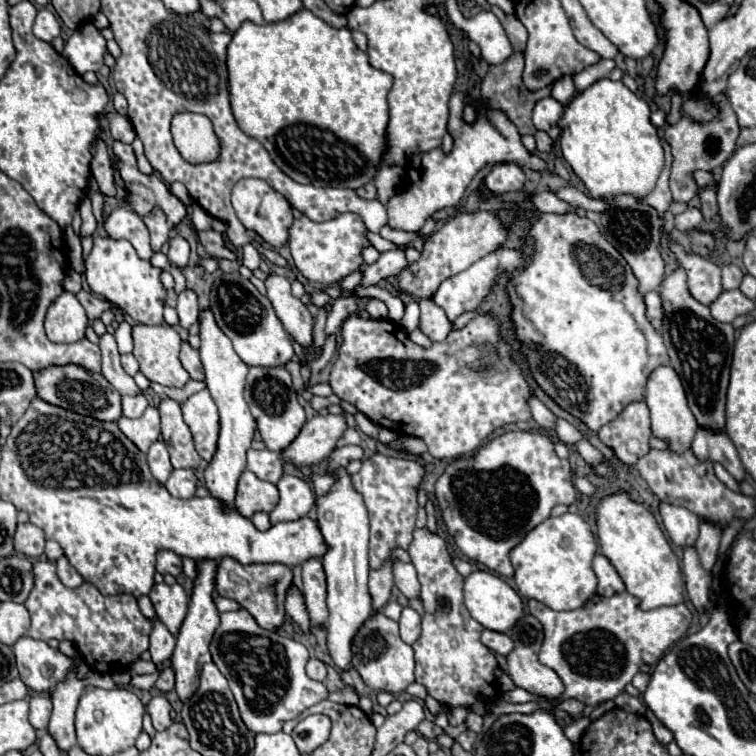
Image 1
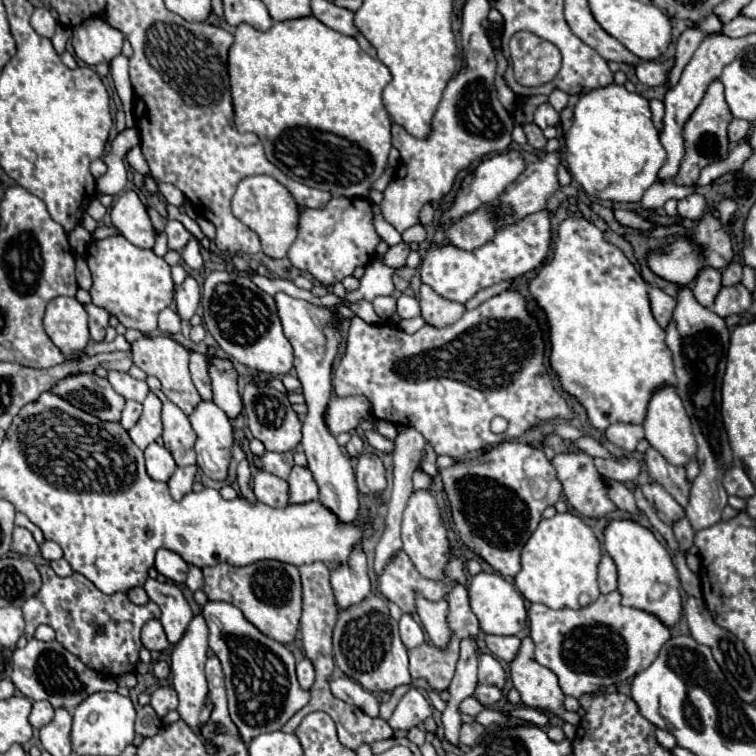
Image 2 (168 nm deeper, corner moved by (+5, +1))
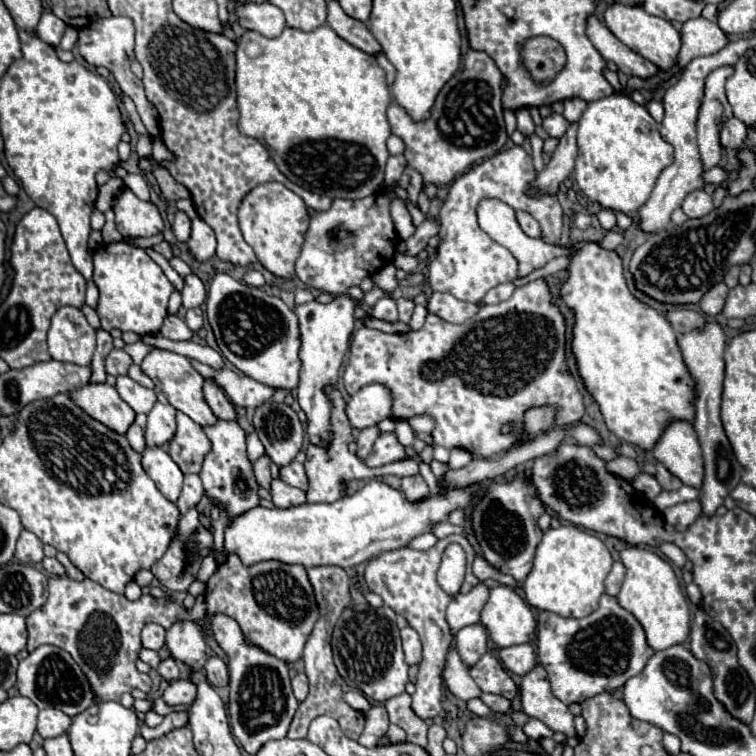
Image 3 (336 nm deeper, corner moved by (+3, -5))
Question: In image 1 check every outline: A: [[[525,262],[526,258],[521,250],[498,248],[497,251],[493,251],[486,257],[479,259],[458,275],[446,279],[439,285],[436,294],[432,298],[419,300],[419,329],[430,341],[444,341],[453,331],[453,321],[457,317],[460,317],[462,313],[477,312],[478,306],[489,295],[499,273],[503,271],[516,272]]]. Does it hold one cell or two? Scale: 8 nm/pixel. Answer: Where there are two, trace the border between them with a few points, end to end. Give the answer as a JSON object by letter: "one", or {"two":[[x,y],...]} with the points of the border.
{"A":{"two":[[432,298],[445,316],[452,322]]}}

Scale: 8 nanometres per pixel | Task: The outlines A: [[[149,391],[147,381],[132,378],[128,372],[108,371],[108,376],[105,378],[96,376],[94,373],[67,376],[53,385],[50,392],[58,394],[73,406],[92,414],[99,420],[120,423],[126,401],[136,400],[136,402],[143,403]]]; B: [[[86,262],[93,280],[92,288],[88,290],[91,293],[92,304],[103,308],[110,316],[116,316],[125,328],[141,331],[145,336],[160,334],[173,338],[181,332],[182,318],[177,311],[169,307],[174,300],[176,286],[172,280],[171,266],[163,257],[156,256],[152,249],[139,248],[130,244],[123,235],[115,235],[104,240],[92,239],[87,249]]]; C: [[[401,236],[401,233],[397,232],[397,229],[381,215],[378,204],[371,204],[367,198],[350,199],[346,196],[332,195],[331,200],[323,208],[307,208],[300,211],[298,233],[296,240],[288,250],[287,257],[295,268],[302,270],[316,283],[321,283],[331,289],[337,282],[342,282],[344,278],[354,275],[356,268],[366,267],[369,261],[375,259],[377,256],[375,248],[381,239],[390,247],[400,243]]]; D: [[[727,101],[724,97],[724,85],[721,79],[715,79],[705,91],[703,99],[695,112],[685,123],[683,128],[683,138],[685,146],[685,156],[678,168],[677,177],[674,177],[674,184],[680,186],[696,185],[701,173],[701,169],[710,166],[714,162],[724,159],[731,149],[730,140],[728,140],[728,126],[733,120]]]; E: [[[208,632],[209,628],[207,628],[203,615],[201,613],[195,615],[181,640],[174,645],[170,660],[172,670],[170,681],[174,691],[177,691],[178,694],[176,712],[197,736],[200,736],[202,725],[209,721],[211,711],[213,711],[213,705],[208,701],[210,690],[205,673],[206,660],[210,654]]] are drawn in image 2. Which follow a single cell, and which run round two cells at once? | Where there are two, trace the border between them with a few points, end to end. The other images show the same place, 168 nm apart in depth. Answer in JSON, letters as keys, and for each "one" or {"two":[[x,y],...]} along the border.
{"A":{"two":[[106,376],[110,385],[125,401]]},"B":{"two":[[168,307],[165,307],[157,315],[157,333]]},"C":{"two":[[372,204],[373,226],[381,238]]},"D":"one","E":"one"}

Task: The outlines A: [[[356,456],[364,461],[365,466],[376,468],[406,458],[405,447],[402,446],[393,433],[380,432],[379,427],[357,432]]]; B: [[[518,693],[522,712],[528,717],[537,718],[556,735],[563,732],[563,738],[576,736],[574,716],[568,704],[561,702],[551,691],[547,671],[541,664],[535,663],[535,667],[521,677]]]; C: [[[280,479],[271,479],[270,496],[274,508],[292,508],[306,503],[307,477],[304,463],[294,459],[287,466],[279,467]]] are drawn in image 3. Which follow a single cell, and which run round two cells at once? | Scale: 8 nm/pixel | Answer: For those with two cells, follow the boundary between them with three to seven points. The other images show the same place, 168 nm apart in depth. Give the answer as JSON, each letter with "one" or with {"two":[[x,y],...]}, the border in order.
{"A":{"two":[[381,432],[372,446],[364,460]]},"B":"one","C":{"two":[[280,479],[292,485],[303,490]]}}

